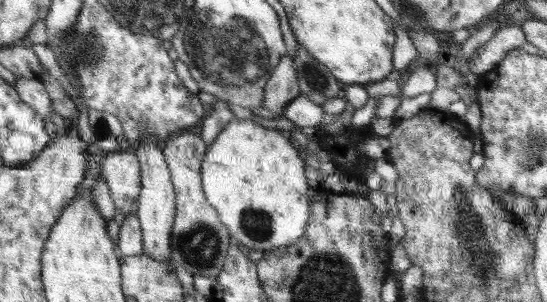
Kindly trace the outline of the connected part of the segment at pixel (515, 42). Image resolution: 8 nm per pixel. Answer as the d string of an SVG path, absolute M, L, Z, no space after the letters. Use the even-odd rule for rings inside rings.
M520 24L501 26L483 46L472 54L470 63L477 74L493 70L510 50L521 48L527 43L525 33L521 31Z

